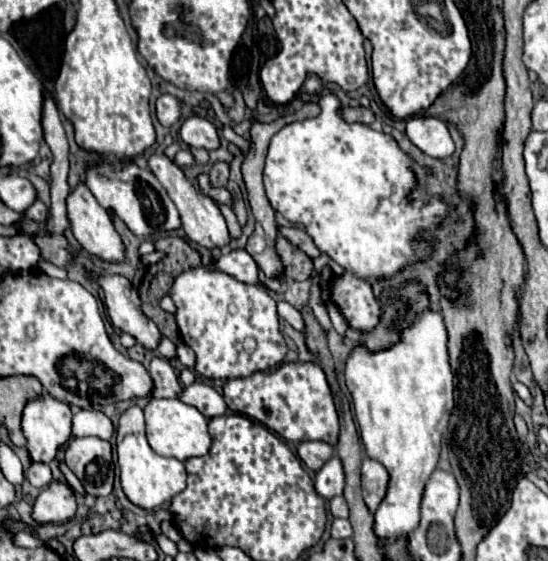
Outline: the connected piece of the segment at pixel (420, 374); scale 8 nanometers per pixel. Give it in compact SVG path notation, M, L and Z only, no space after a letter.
M403 306L395 320L391 322L391 332L399 336L389 348L369 350L367 346L355 346L345 364L345 382L353 396L355 416L361 428L361 440L369 458L381 462L389 470L389 488L381 506L375 512L375 534L381 538L381 544L393 542L399 536L415 530L419 526L419 502L425 488L425 482L437 466L444 432L448 430L449 416L453 410L453 372L447 356L447 328L441 312L423 310L415 316L413 322L403 326L409 306Z

